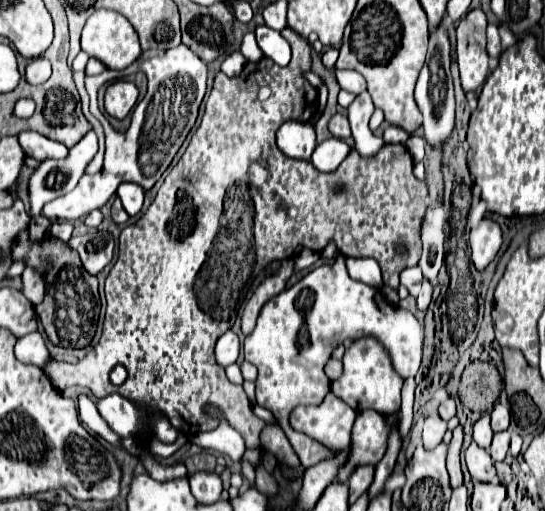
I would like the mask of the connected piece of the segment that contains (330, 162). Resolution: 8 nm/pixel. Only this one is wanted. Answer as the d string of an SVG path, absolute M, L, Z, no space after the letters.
M325 140L321 142L313 156L311 156L311 162L317 170L321 172L333 172L349 154L349 144L343 142L343 140Z

